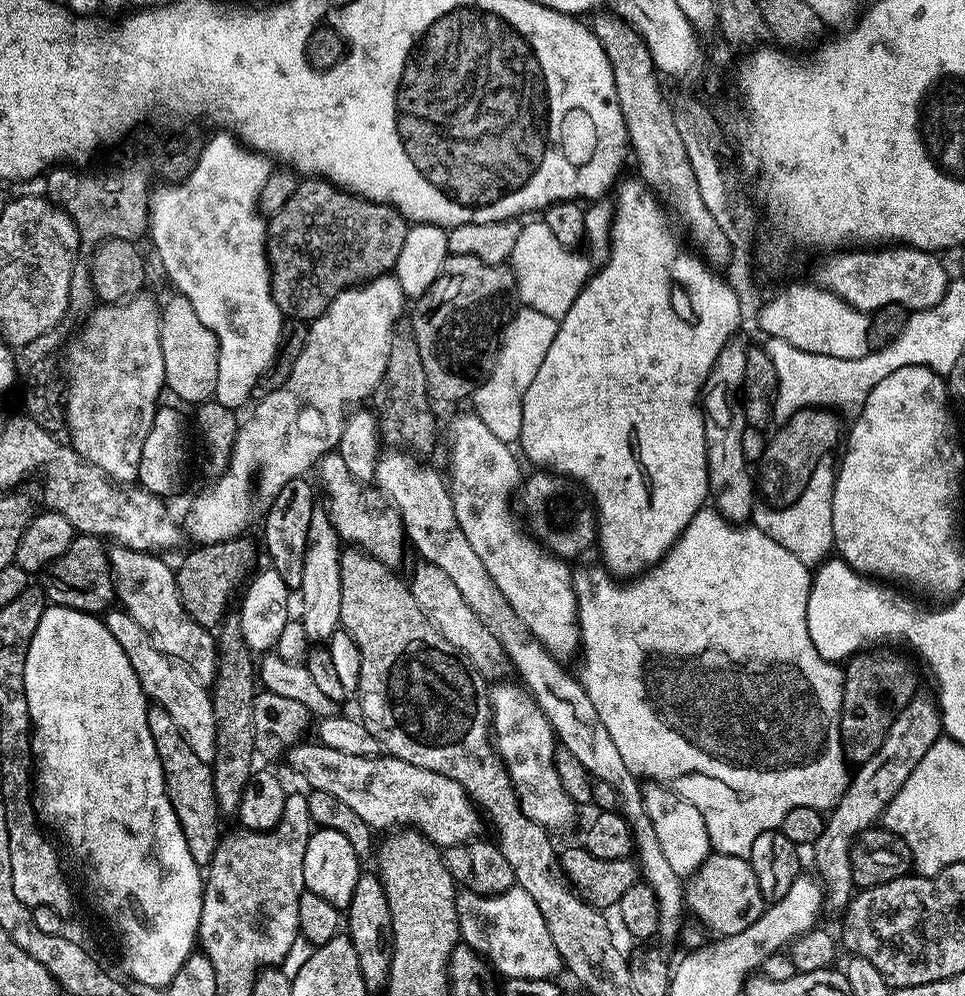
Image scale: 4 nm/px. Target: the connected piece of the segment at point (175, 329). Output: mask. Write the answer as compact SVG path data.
M173 293L172 298L161 307L159 341L162 349L164 381L167 389L171 390L182 400L190 404L203 403L211 399L215 393L218 382L218 344L217 336L208 326L203 325L198 318L190 300L180 293Z

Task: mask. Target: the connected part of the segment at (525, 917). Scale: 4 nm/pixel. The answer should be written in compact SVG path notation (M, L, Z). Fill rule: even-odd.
M513 886L497 896L479 896L476 892L461 891L456 898L456 917L460 923L461 941L469 948L476 949L501 977L510 980L514 978L550 980L559 977L559 972L562 972L562 961L554 946L554 938L550 938L546 918L542 918L542 910L538 910L534 898L530 898L530 894L526 894L526 890L522 890L519 886Z

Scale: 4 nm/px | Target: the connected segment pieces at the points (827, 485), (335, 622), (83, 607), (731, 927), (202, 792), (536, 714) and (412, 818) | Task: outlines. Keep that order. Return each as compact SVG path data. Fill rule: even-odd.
M818 462L817 466L820 467L820 472L813 472L813 476L806 485L806 490L793 505L788 508L775 508L760 502L753 507L750 517L751 523L758 530L762 530L766 538L774 538L778 546L790 550L790 554L802 558L802 562L809 566L822 564L834 548L832 499L834 498L837 469L834 468L828 472L828 464L821 464L821 462Z
M317 510L310 518L308 545L306 546L306 570L302 570L302 586L298 590L298 596L300 596L298 618L306 630L309 641L327 642L340 628L340 615L342 614L341 551L342 541L327 511Z
M76 535L66 554L62 554L39 573L38 584L44 589L45 601L57 608L73 608L93 614L107 613L116 600L116 580L112 576L112 564L108 560L108 554L109 549L101 537Z
M709 855L703 866L687 881L686 908L693 912L710 931L716 932L717 937L732 936L741 933L759 918L766 909L766 902L762 898L762 890L758 890L758 878L754 878L754 870L747 859L742 856Z
M159 706L149 707L148 725L154 750L158 750L158 762L162 766L168 797L174 806L178 826L182 826L182 838L186 838L186 846L190 849L194 862L206 866L214 858L214 850L218 850L222 835L222 815L215 801L212 765L202 762L202 758L198 758L198 754L190 750L186 738L182 738L182 730L178 730L174 718L170 718L166 710Z
M496 682L490 688L493 701L508 700L508 712L496 710L492 714L494 751L504 763L504 769L512 780L516 797L526 818L547 828L549 833L564 832L575 826L578 806L562 788L562 778L555 768L558 749L556 733L552 731L552 723L548 721L544 711L536 705L531 692L519 683L506 683L508 682Z
M301 742L287 749L285 761L298 774L304 776L313 791L328 793L338 798L340 802L358 814L375 831L398 830L401 828L417 828L432 844L441 849L462 845L468 839L475 839L481 835L484 822L479 809L468 799L465 788L452 778L444 774L434 774L425 767L403 762L396 756L381 754L378 756L362 756L345 754L340 750L333 750L318 742Z

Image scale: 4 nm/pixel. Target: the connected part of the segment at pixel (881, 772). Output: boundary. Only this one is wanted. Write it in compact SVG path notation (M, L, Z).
M915 696L910 703L899 712L898 718L890 724L887 730L887 736L878 753L874 754L862 765L857 767L853 773L847 790L844 792L843 798L833 805L831 812L825 819L825 828L822 834L812 845L814 851L814 866L817 870L815 873L823 880L832 882L831 890L828 890L826 898L826 906L838 913L844 911L854 894L855 884L853 882L852 863L850 862L850 850L856 837L863 833L865 829L875 825L884 813L885 806L893 800L894 794L898 792L905 784L907 778L913 773L918 762L926 756L926 752L930 750L933 742L938 740L942 734L942 725L940 722L939 705L931 698L922 698Z

